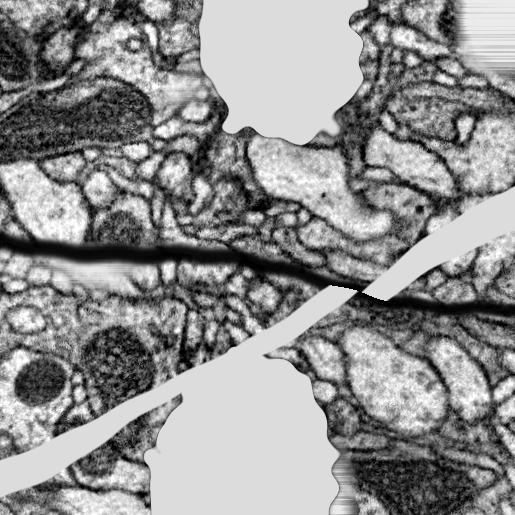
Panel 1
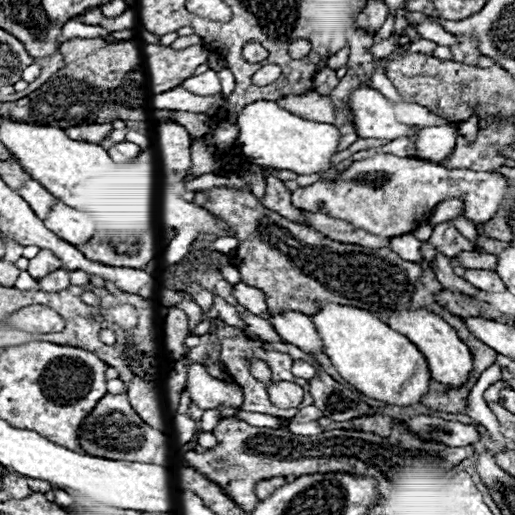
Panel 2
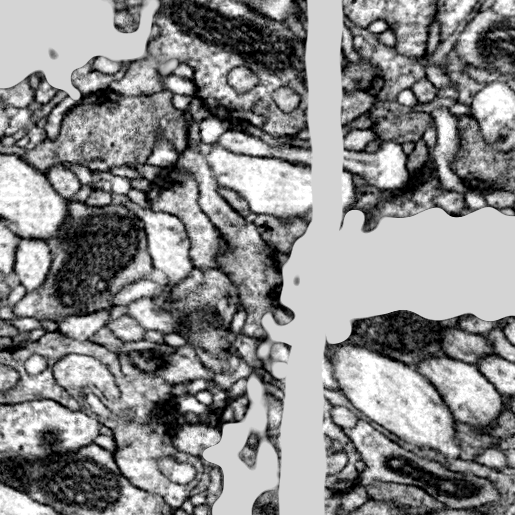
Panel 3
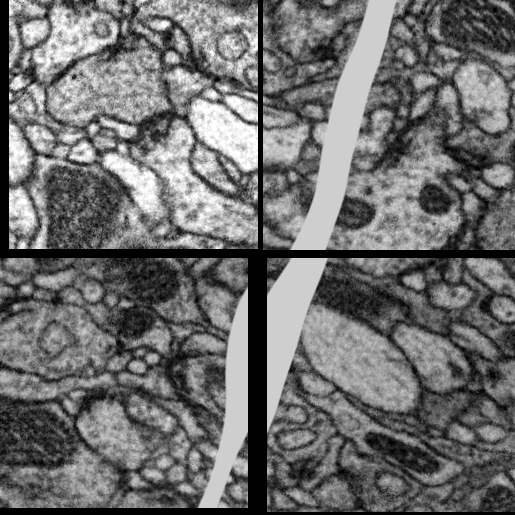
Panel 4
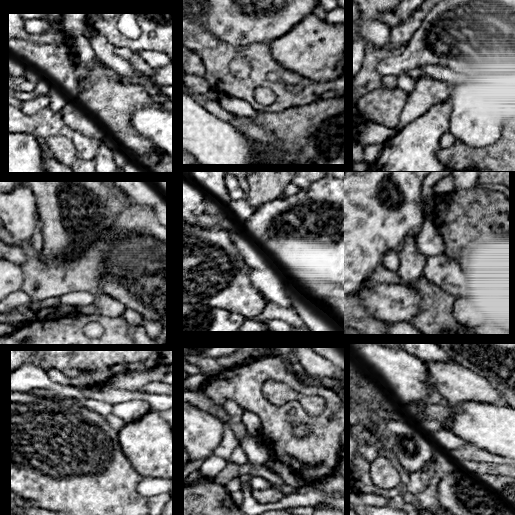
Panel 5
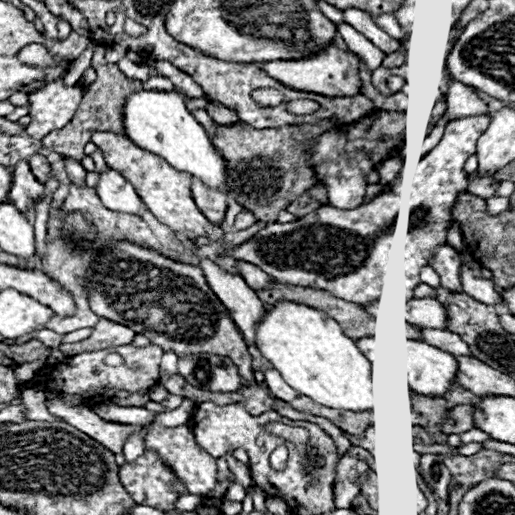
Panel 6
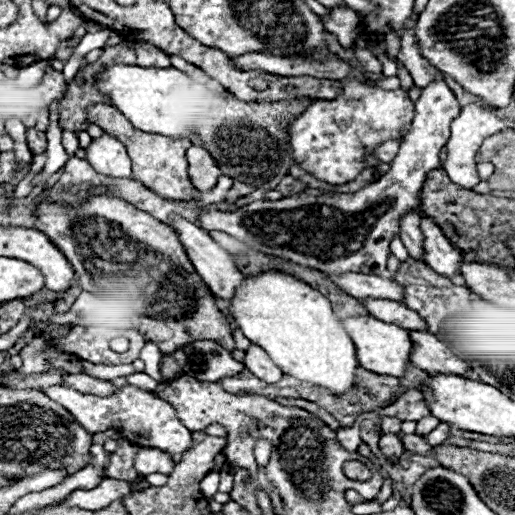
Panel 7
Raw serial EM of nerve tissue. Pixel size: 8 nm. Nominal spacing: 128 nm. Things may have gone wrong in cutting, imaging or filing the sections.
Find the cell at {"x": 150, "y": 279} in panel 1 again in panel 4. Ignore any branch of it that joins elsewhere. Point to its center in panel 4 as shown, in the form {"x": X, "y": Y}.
{"x": 93, "y": 292}

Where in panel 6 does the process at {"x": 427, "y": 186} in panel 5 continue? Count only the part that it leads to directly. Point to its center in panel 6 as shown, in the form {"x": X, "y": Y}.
{"x": 455, "y": 239}

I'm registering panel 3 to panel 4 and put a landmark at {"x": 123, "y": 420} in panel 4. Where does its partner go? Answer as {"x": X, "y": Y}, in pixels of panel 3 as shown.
{"x": 162, "y": 460}

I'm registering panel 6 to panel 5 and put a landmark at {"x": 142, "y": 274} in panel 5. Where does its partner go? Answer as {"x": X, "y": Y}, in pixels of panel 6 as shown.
{"x": 153, "y": 296}

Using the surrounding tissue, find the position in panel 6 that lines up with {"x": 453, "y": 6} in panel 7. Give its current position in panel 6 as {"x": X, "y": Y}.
{"x": 494, "y": 26}

